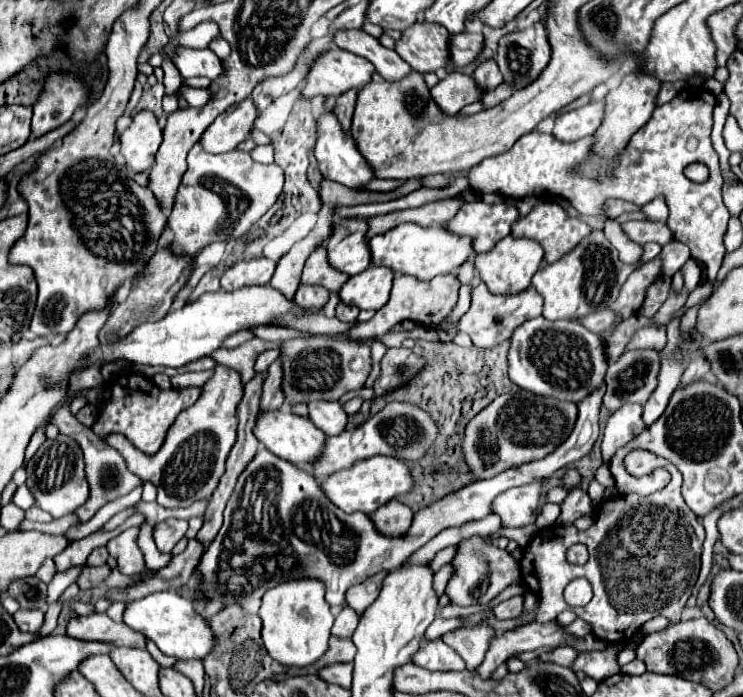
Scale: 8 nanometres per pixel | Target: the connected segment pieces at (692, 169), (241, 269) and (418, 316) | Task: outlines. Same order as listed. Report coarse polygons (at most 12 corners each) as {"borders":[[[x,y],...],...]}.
{"borders":[[[692,163],[684,175],[694,183],[708,179],[708,167],[704,163]],[[264,257],[234,263],[220,279],[226,291],[268,285],[276,263]],[[396,275],[388,303],[356,323],[354,339],[410,319],[436,329],[452,315],[460,281]]]}

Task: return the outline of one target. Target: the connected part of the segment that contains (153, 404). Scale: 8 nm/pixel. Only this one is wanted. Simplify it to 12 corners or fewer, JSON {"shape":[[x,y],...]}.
{"shape":[[138,373],[110,381],[90,429],[158,453],[202,387],[158,389]]}

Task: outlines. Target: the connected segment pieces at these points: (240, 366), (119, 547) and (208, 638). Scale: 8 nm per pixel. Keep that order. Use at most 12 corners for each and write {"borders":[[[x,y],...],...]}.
{"borders":[[[254,337],[236,349],[214,351],[216,363],[234,369],[246,385],[254,377],[252,365],[266,349],[280,343]],[[138,527],[106,543],[122,575],[138,575],[146,567],[138,547]],[[152,593],[124,623],[180,661],[204,659],[218,641],[190,599]]]}

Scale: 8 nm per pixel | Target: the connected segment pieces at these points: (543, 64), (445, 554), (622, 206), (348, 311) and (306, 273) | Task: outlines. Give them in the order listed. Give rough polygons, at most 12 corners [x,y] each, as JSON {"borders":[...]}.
{"borders":[[[542,23],[508,33],[496,63],[508,85],[526,87],[548,67]],[[454,547],[442,549],[428,563],[432,573],[436,573],[454,555]],[[606,201],[606,217],[618,217],[638,207],[626,201]],[[344,305],[336,307],[336,317],[340,321],[356,321],[358,309]],[[326,245],[308,257],[302,283],[340,291],[346,273],[328,265]]]}

